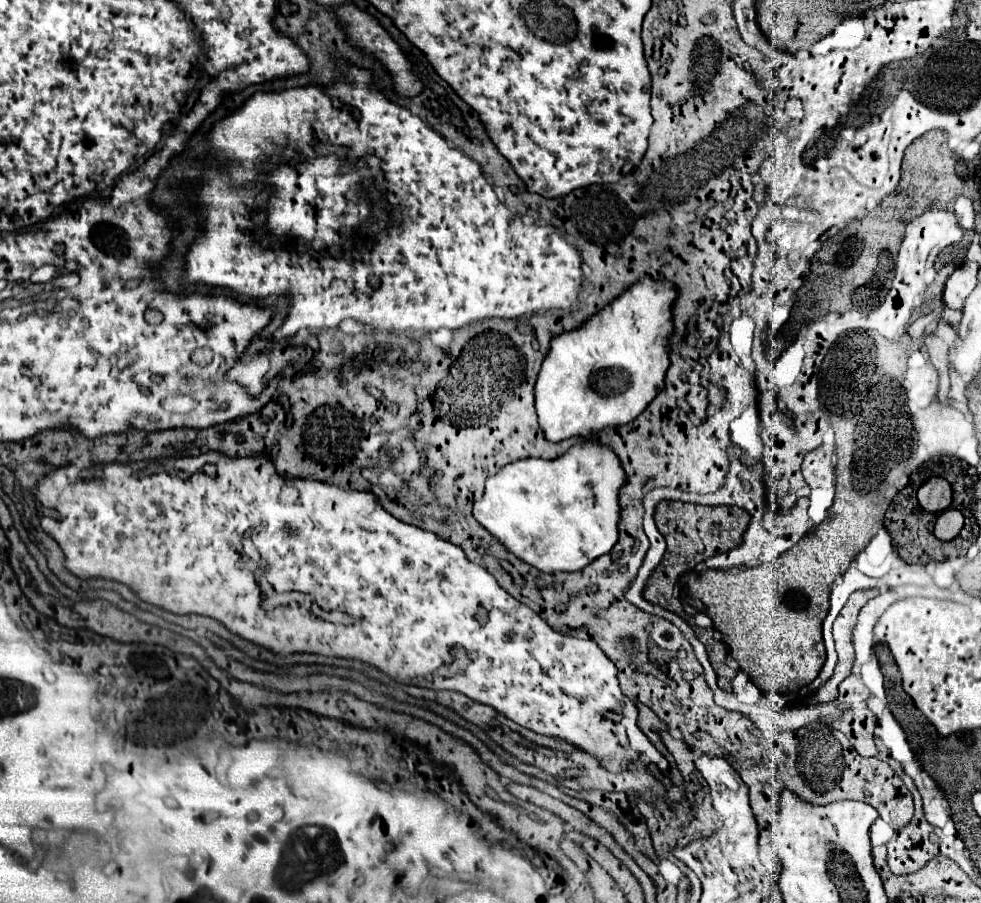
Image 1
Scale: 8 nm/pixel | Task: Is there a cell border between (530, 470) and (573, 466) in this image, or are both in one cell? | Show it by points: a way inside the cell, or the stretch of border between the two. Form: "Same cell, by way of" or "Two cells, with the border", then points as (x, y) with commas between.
Same cell, by way of (554, 482)

